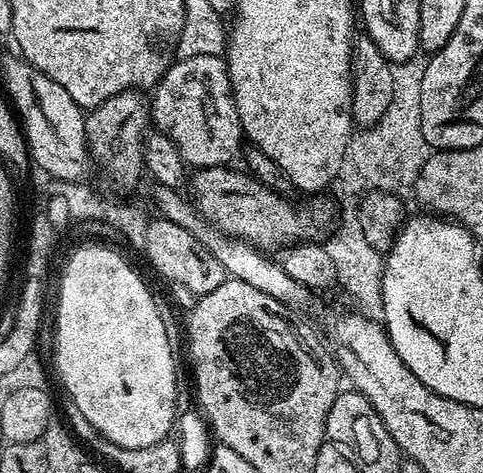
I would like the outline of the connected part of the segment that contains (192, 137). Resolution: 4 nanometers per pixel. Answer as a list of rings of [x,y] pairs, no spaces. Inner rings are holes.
[[[201,54],[188,60],[176,59],[155,85],[153,95],[149,107],[154,127],[175,143],[184,164],[195,170],[221,168],[232,163],[239,147],[241,152],[245,137],[223,56]]]

